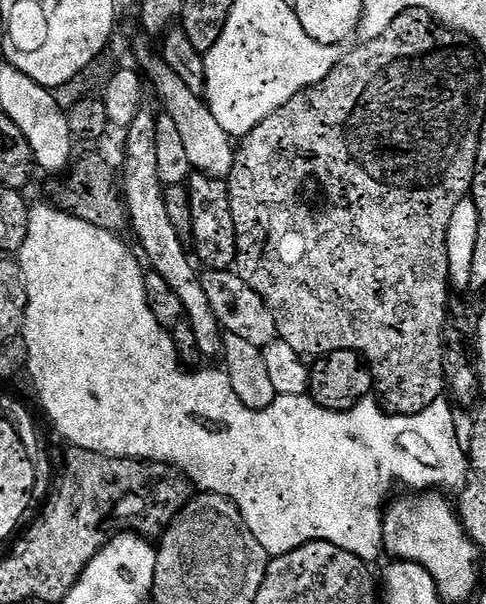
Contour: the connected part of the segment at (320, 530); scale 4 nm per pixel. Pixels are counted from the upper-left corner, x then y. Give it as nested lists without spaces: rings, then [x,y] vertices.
[[[33,204],[29,208],[30,231],[26,231],[26,243],[22,243],[18,254],[28,292],[28,306],[22,338],[28,348],[26,373],[32,376],[32,381],[36,384],[36,393],[40,396],[41,407],[48,412],[53,427],[68,440],[69,446],[77,445],[90,451],[109,453],[111,457],[137,457],[139,461],[157,461],[172,465],[179,469],[197,490],[217,493],[231,499],[239,507],[246,527],[250,527],[250,535],[254,535],[254,539],[262,543],[269,558],[286,555],[311,541],[325,541],[334,543],[334,547],[342,547],[342,551],[350,551],[358,555],[358,559],[375,563],[379,557],[382,557],[384,548],[386,505],[384,497],[393,496],[392,488],[395,487],[396,481],[400,485],[405,485],[408,488],[405,490],[408,491],[449,491],[448,489],[459,491],[463,489],[464,481],[468,478],[468,459],[465,446],[462,444],[462,437],[460,441],[459,435],[456,434],[456,417],[452,414],[451,407],[447,405],[447,400],[436,401],[421,413],[415,413],[413,417],[393,415],[372,399],[359,401],[354,408],[335,413],[332,409],[323,409],[308,395],[302,397],[298,395],[276,396],[274,403],[270,403],[270,407],[265,409],[246,407],[240,402],[238,395],[234,395],[234,387],[230,387],[230,379],[223,368],[204,369],[205,367],[200,367],[195,370],[196,377],[187,377],[189,374],[180,364],[171,332],[160,326],[158,319],[154,319],[154,311],[150,311],[146,303],[145,266],[135,252],[132,254],[128,250],[127,243],[120,241],[124,239],[102,227],[94,227],[94,223],[86,223],[72,216],[71,213],[57,211],[51,204],[48,205]]]

